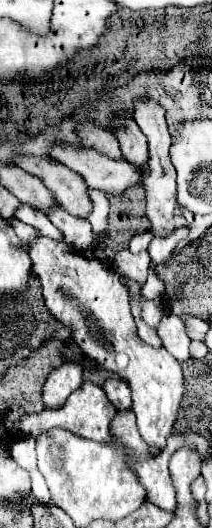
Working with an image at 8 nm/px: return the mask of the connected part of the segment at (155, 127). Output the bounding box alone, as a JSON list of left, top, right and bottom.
[134,100,176,236]

